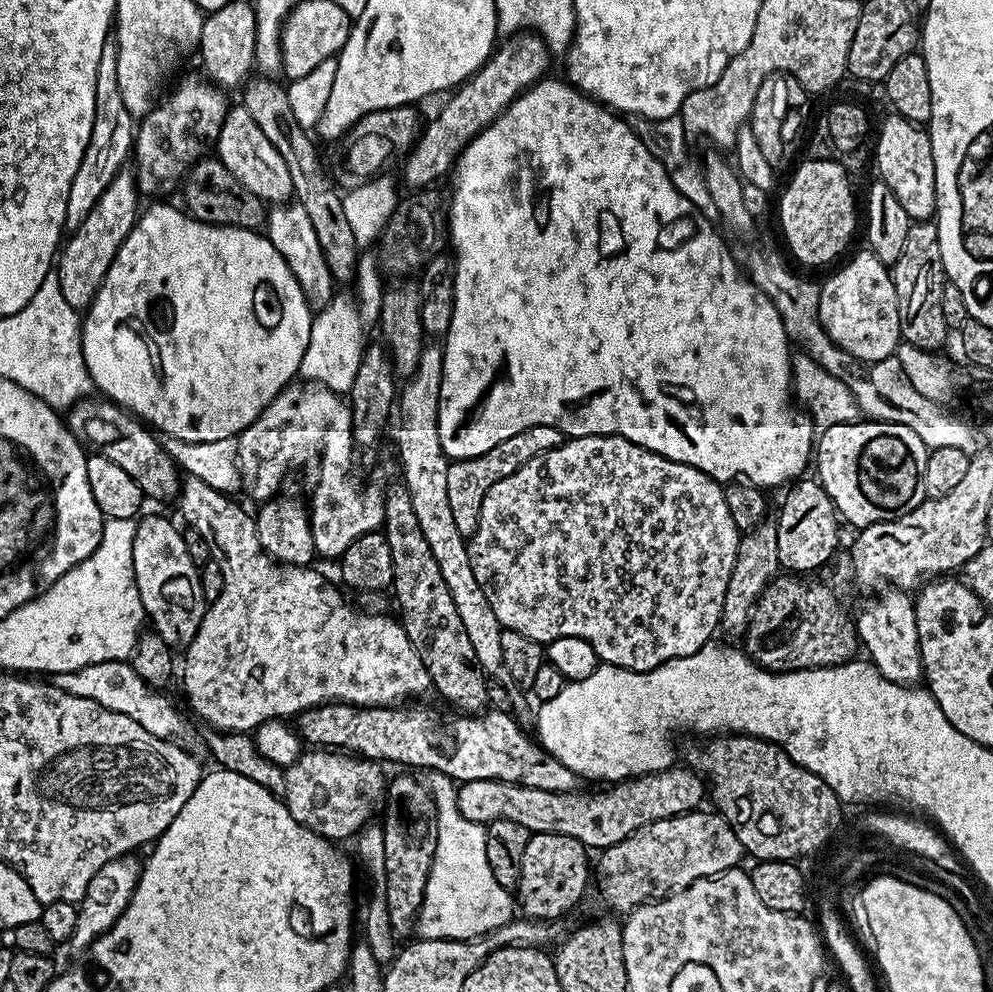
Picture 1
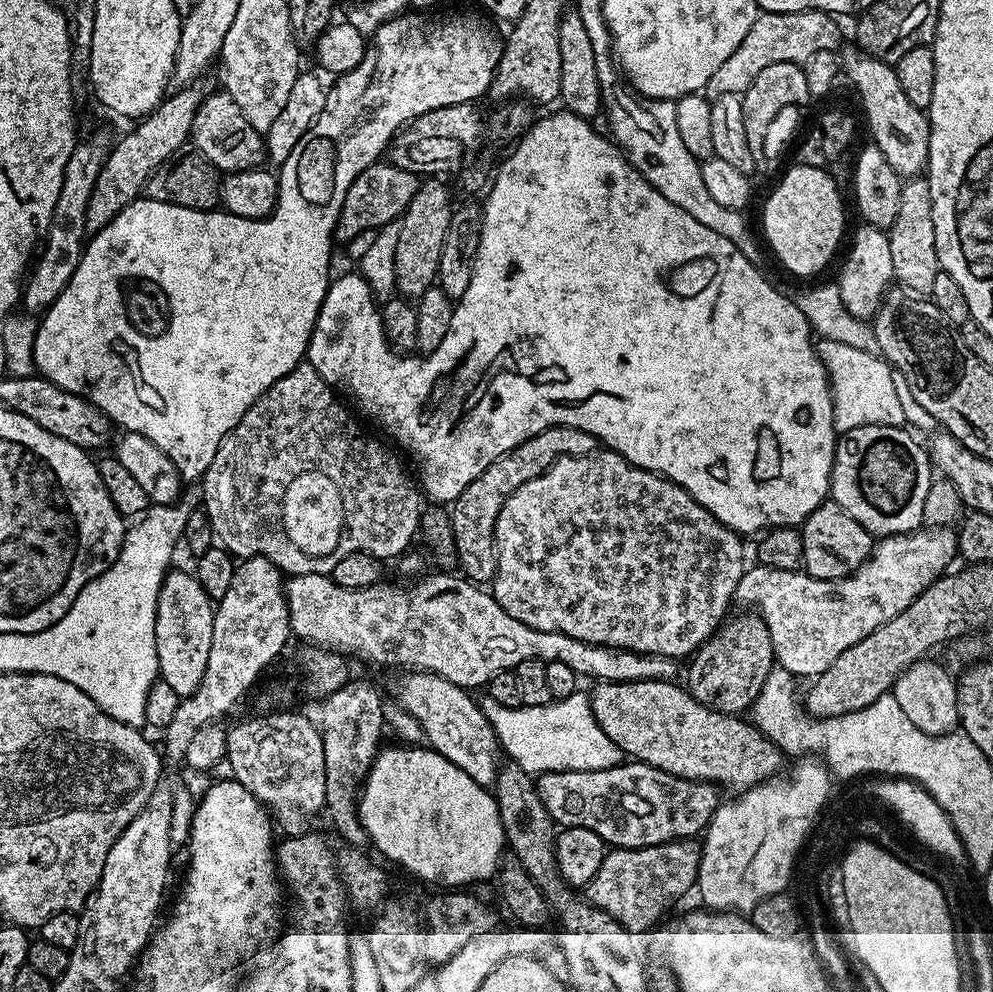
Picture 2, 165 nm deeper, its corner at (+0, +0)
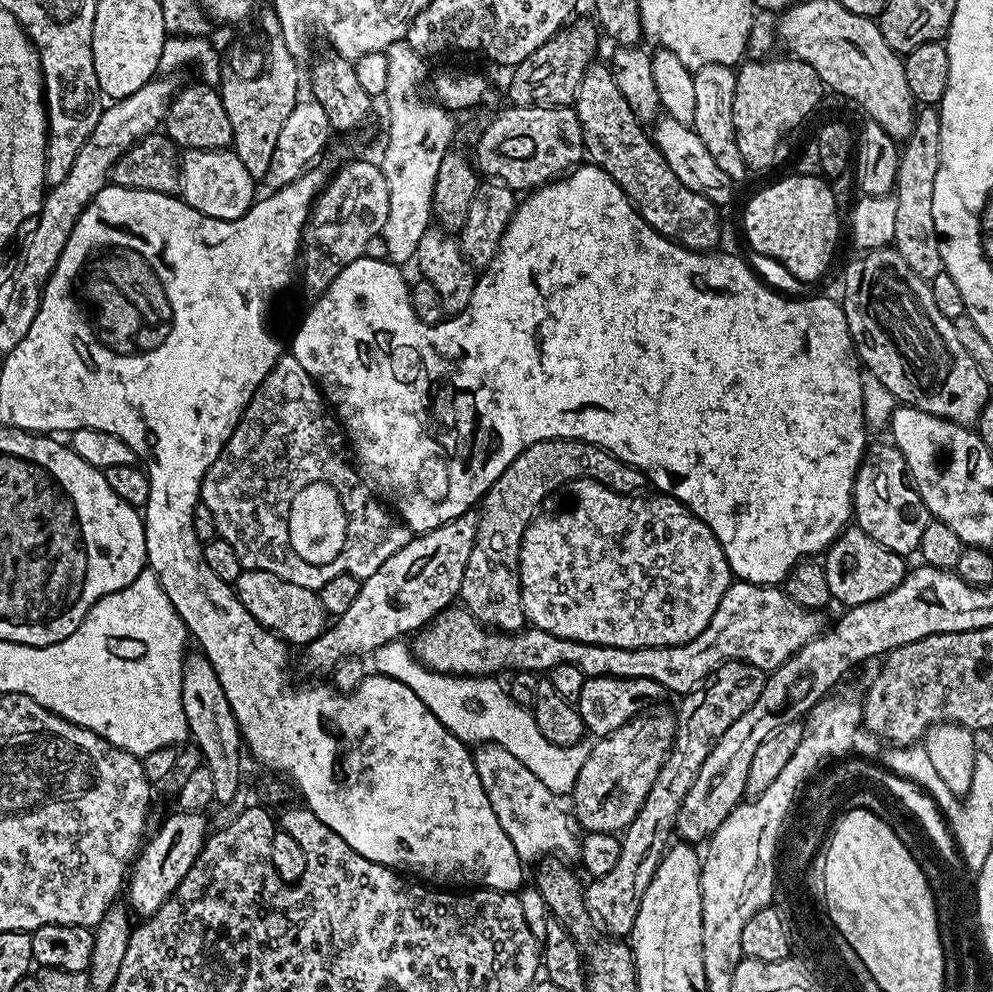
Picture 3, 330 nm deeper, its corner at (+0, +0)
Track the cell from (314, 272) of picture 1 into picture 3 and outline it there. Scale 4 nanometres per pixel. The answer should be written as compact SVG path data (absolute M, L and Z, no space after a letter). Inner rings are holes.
M228 148L198 150L183 153L180 161L179 195L194 210L219 220L237 220L252 208L258 199L258 182L250 178L246 166L242 166L238 154Z

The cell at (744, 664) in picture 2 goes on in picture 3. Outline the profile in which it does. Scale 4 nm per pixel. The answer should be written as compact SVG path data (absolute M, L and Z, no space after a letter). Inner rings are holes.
M727 660L701 681L699 687L681 697L680 708L675 713L675 738L671 750L663 760L639 814L625 828L617 865L610 870L610 874L595 877L590 882L592 884L585 887L584 901L588 912L611 935L618 938L631 935L642 897L669 847L668 840L675 833L678 810L694 784L702 762L709 756L718 738L758 700L766 680L767 673L761 668L740 660Z

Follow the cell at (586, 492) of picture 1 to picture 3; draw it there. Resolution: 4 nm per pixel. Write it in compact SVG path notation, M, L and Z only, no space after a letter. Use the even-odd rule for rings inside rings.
M572 480L544 501L540 511L530 522L520 547L522 606L531 627L546 630L558 638L619 648L673 648L698 638L698 634L706 630L710 618L714 618L714 610L718 610L718 602L722 602L722 594L726 594L728 587L734 583L732 571L726 562L726 554L718 538L714 538L714 530L710 530L710 526L699 520L685 504L671 498L643 500L642 497L640 494L615 492L597 480Z

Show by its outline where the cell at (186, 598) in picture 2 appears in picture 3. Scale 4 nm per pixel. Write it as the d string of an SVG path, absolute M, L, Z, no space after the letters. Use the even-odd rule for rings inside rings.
M189 651L184 658L182 710L186 714L189 737L200 747L203 767L208 768L210 774L214 774L216 800L227 802L242 784L240 782L240 752L242 753L240 727L230 710L230 702L226 702L222 682L218 682L218 674L214 674L214 666L210 666L203 652L192 651Z

